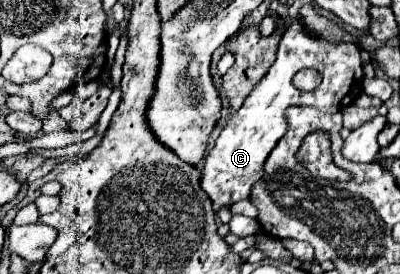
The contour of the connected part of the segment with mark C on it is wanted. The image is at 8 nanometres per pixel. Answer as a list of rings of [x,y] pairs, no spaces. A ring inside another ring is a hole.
[[[296,19],[288,29],[286,33],[282,35],[282,41],[280,41],[280,47],[278,47],[278,57],[274,61],[274,65],[270,67],[270,71],[266,73],[266,77],[260,79],[260,83],[252,89],[252,93],[246,97],[244,105],[238,109],[236,115],[230,117],[230,121],[226,123],[226,127],[222,129],[220,137],[216,139],[216,145],[212,147],[212,151],[208,153],[206,157],[206,165],[204,165],[204,175],[202,175],[202,189],[208,193],[208,197],[212,199],[212,205],[214,205],[214,211],[218,211],[222,205],[226,203],[236,203],[240,199],[248,199],[250,195],[250,189],[252,185],[262,177],[264,173],[264,161],[266,157],[270,155],[270,151],[276,147],[276,143],[280,141],[280,137],[286,133],[286,109],[290,107],[314,107],[322,113],[336,113],[336,111],[342,111],[344,107],[348,107],[350,103],[354,103],[354,99],[362,93],[362,79],[364,73],[362,73],[362,61],[360,61],[360,47],[356,43],[350,43],[350,41],[334,41],[330,43],[328,39],[322,39],[322,37],[316,37],[314,33],[310,33],[302,19]],[[304,67],[310,67],[310,69],[318,69],[320,73],[324,73],[322,77],[322,83],[318,85],[318,89],[314,91],[306,91],[302,93],[300,89],[294,87],[292,83],[292,77],[304,69]]]

